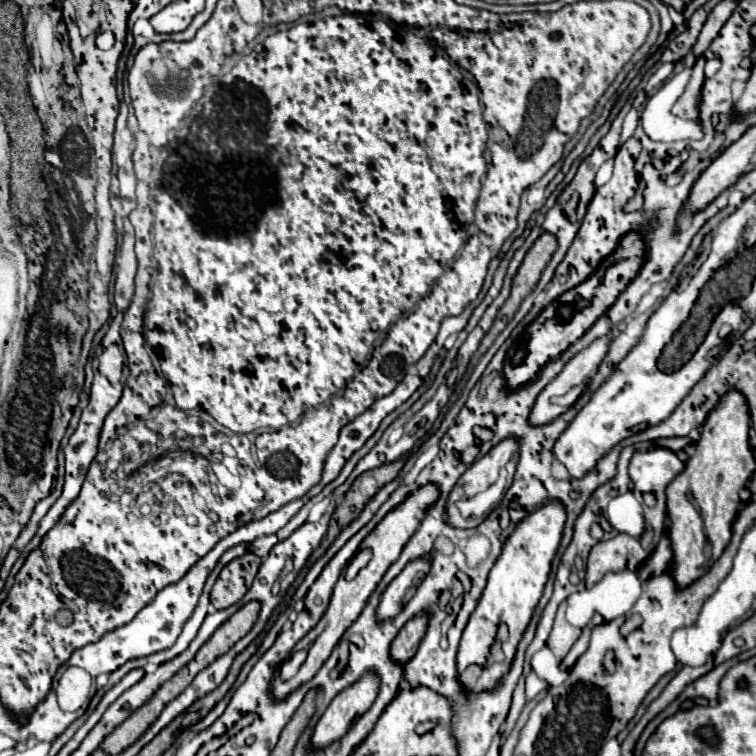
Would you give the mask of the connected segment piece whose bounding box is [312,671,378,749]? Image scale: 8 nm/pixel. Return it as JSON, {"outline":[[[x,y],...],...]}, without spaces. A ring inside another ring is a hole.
{"outline":[[[374,671],[362,675],[354,685],[338,693],[324,711],[322,719],[318,721],[312,745],[316,749],[322,749],[332,741],[342,739],[350,729],[350,725],[370,709],[376,695],[378,695],[378,673]]]}

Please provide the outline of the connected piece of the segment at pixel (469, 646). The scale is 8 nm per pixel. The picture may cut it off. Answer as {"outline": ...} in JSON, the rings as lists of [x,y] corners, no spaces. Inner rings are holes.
{"outline":[[[550,499],[542,507],[538,507],[530,515],[526,515],[516,525],[512,535],[504,541],[502,553],[496,559],[494,567],[490,569],[488,585],[486,585],[474,613],[470,615],[470,621],[464,629],[460,649],[458,649],[458,671],[460,673],[468,665],[484,667],[472,691],[494,689],[498,679],[508,671],[508,667],[514,659],[514,653],[516,653],[516,645],[530,623],[530,617],[534,613],[538,599],[542,597],[542,591],[544,591],[544,585],[548,581],[548,573],[552,567],[552,559],[554,559],[556,549],[558,549],[560,539],[562,539],[564,523],[566,523],[566,507],[558,499]],[[500,623],[506,623],[510,627],[510,637],[506,643],[502,643],[504,661],[486,665],[486,659],[490,655],[492,643],[496,641],[496,631],[498,631]]]}

